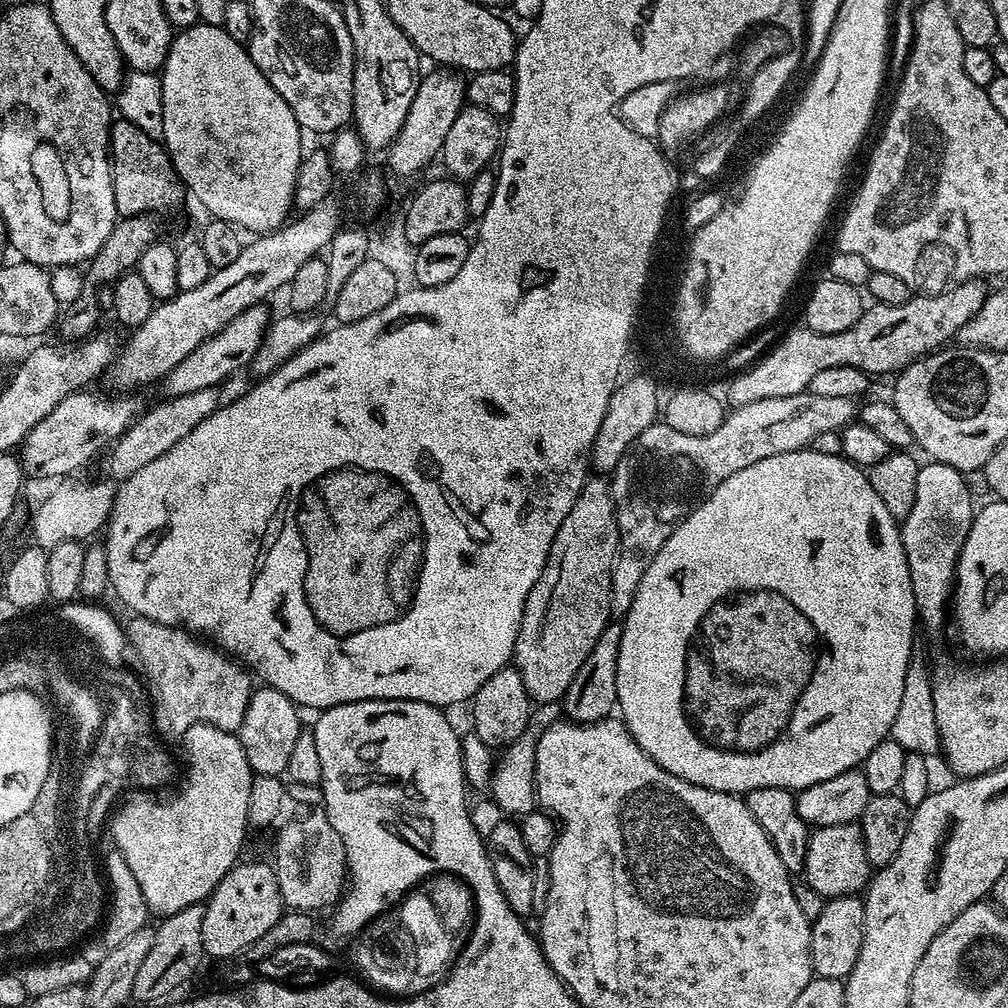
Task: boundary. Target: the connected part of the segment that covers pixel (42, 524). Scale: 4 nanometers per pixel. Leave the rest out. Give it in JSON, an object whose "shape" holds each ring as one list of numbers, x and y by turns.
{"shape":[[72,478,61,479,59,483,57,483,60,485,58,485,57,488,54,489,53,492,50,493,49,496,46,497,45,500,42,501,40,505,37,506,36,513,34,513,32,516,32,528,34,531,36,531,35,543,39,545,39,547,47,550,53,548,54,546,59,546,61,542,70,542,71,540,78,540,81,542,87,541,89,538,92,538,92,537,87,538,87,536,94,535,96,531,97,535,97,533,99,533,101,529,103,529,105,525,107,525,108,519,110,518,110,514,112,513,112,507,114,506,114,498,116,497,116,490,117,490,117,485,113,483,111,479,108,478,103,478,103,479,104,480,98,481,97,484,75,484,74,482,75,479]]}

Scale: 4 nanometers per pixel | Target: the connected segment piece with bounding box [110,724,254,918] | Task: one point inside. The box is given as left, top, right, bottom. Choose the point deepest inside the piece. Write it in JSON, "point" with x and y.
{"point":[179,849]}

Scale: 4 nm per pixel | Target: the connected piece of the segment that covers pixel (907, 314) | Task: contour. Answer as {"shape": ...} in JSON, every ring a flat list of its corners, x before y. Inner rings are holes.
{"shape":[[983,279,967,280,958,286,940,292,937,296,913,295,902,306,873,303,846,330,838,334,822,334,799,326,793,332,779,337,751,366,733,375,727,399,733,405,758,402,762,398,786,398,790,394,808,391,810,378,830,366,858,366,869,374,875,372,899,373,929,352,935,352,955,337,982,310,990,291]]}

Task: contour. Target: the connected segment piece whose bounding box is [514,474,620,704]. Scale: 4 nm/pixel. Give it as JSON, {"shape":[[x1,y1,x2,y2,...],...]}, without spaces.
{"shape":[[589,475,570,514,566,514,562,526,558,526,558,534,554,534,546,566,542,566,542,574,538,574,538,582,534,582,526,598,518,630,514,666,522,674,522,682,528,695,536,704,555,704,563,701,570,682,574,682,574,674,578,674,578,666,586,662,586,654,594,650,598,634,602,634,602,630,613,619,612,569,616,566,616,553,619,551,620,535,611,483,603,475]]}

